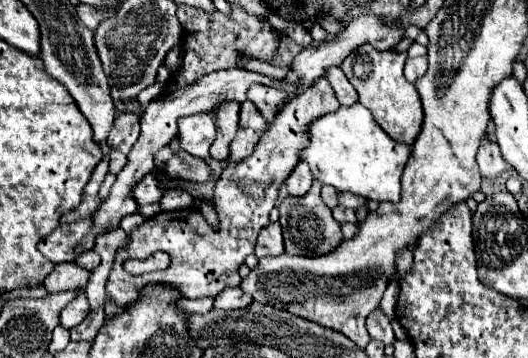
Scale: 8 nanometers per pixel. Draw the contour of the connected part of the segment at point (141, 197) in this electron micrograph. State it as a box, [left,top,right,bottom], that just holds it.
[133,171,163,205]

